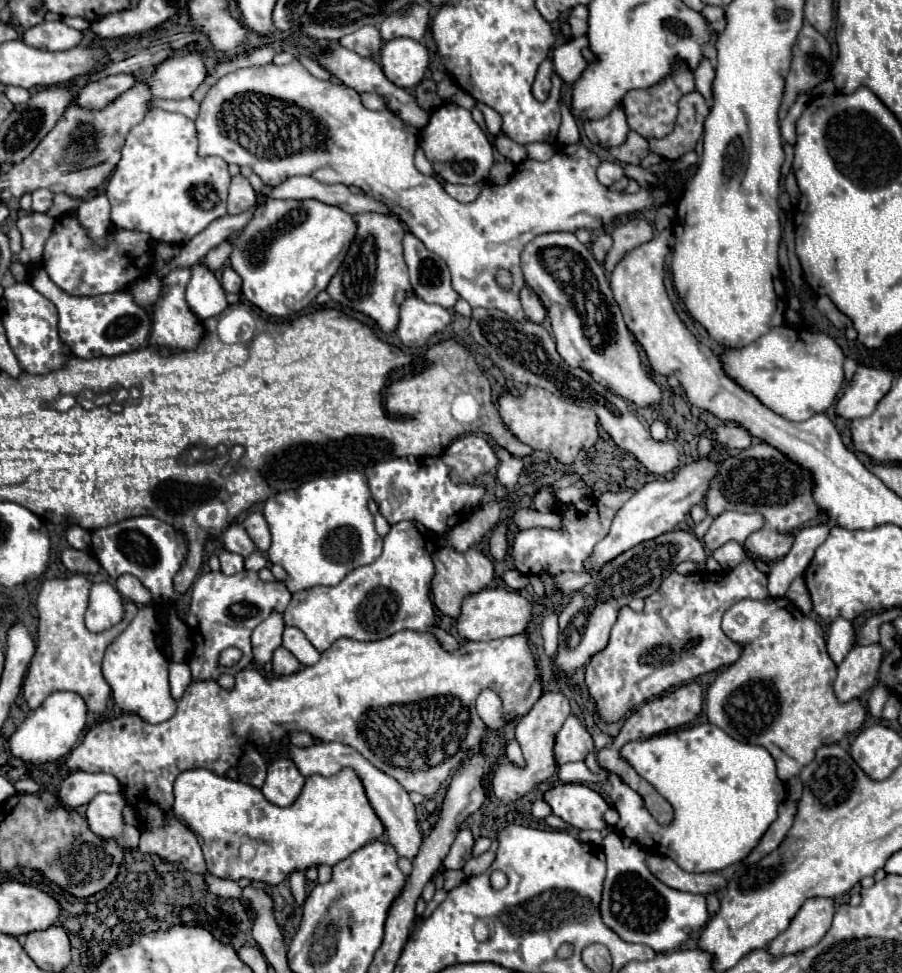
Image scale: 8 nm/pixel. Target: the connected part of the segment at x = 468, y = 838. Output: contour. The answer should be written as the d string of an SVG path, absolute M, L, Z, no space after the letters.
M462 829L458 831L448 855L444 857L444 867L446 869L462 869L466 865L466 861L472 857L472 845L474 845L474 837L470 833L470 829Z

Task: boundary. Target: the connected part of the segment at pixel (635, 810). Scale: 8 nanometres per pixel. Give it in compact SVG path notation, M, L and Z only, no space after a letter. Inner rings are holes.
M696 725L692 729L676 731L676 733L662 733L650 739L640 739L624 745L622 757L644 777L654 789L674 807L674 819L670 825L660 825L646 809L642 797L632 791L620 777L610 773L610 799L612 805L620 813L620 821L616 831L650 853L660 853L672 857L684 871L690 873L704 873L704 871L720 871L728 865L742 861L754 847L756 841L764 835L764 829L776 819L778 805L786 797L786 787L776 775L776 765L772 755L762 749L760 745L740 743L726 735L716 725Z

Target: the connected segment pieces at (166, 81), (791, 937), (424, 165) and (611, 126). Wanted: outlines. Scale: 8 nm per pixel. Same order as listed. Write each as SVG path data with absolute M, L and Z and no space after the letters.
M188 51L174 55L146 73L142 81L152 87L152 93L158 99L188 99L208 77L210 69L206 67L204 53Z
M808 899L792 919L790 927L768 945L768 951L772 955L790 955L816 945L830 929L834 911L834 899Z
M422 149L416 151L414 161L416 161L416 169L418 169L420 173L424 173L424 175L432 175L432 173L434 173L434 171L432 171L432 165L430 165L430 161L426 159L426 155L424 155Z
M614 107L606 117L602 119L586 119L584 121L584 135L590 139L590 135L594 135L596 145L610 149L610 147L618 147L626 141L628 135L628 123L624 117L622 107Z

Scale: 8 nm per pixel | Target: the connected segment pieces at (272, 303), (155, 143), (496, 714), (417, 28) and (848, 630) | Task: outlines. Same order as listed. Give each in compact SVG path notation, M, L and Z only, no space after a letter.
M268 197L256 207L248 225L232 239L234 247L230 253L230 265L242 277L242 293L252 305L260 307L272 317L290 317L308 307L310 301L326 289L330 279L340 269L354 235L356 221L340 207L332 207L316 199L294 201Z
M152 109L144 123L132 129L122 149L122 159L108 181L106 197L112 205L112 223L116 227L144 231L156 241L184 245L214 219L226 215L228 165L220 157L200 157L196 149L192 119L180 113Z
M484 691L484 693L480 693L480 697L476 701L476 709L478 709L478 715L482 717L482 721L492 731L502 735L504 721L502 721L502 713L500 713L500 709L502 709L500 697L496 697L496 693L492 693L492 691Z
M412 3L408 9L386 17L380 25L380 35L384 41L390 41L394 37L420 40L428 29L428 21L430 21L428 9L418 3Z
M838 617L830 625L828 653L836 663L840 663L848 655L848 649L852 649L852 637L854 637L854 629L852 629L852 623L848 619Z

